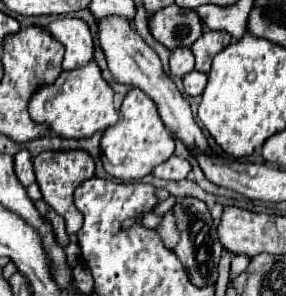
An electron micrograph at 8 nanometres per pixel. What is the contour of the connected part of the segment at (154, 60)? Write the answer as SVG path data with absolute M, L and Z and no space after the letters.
M112 16L112 18L106 18L104 22L98 20L98 32L100 32L100 46L102 46L104 54L106 54L108 68L110 68L110 72L114 74L114 80L144 90L144 92L156 102L158 114L160 114L162 122L166 124L166 128L168 128L176 138L180 138L188 150L196 150L196 152L200 152L200 154L212 156L214 152L212 152L212 148L208 146L206 136L202 134L200 126L198 126L198 124L194 122L194 118L192 118L190 104L188 104L186 98L178 92L176 84L164 74L158 54L136 34L134 26L132 26L126 18Z

